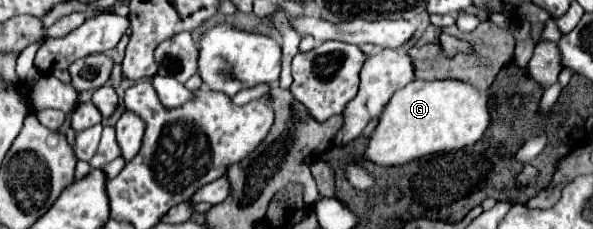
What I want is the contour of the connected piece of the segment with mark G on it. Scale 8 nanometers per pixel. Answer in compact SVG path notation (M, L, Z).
M415 79L395 91L381 113L381 121L369 139L365 157L377 165L403 165L423 155L459 151L477 143L491 123L491 93L481 93L467 81Z

